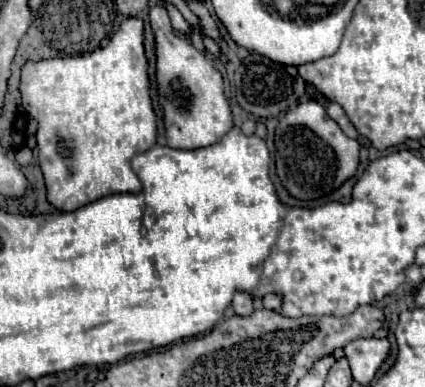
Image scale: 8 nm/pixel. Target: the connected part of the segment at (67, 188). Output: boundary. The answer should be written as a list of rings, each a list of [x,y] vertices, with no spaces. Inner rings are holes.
[[[127,17],[119,29],[115,31],[115,35],[109,39],[109,43],[105,47],[99,47],[87,55],[65,55],[65,57],[51,57],[51,59],[41,59],[41,61],[27,61],[21,69],[21,83],[19,83],[19,91],[21,91],[21,103],[23,109],[39,123],[39,139],[37,139],[37,147],[39,147],[39,165],[45,177],[45,185],[47,185],[47,199],[51,205],[55,205],[61,211],[75,211],[77,207],[83,207],[87,203],[93,203],[105,195],[111,193],[139,193],[142,190],[142,184],[137,175],[131,170],[131,157],[141,153],[141,151],[149,151],[155,143],[157,143],[157,117],[155,111],[151,107],[151,93],[149,93],[149,75],[147,75],[147,57],[145,57],[145,27],[143,21],[139,17]]]

